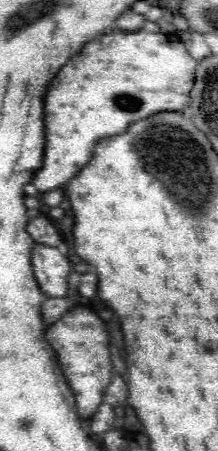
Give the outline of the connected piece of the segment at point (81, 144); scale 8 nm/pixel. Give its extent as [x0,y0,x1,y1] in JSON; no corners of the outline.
[32,32,199,193]

